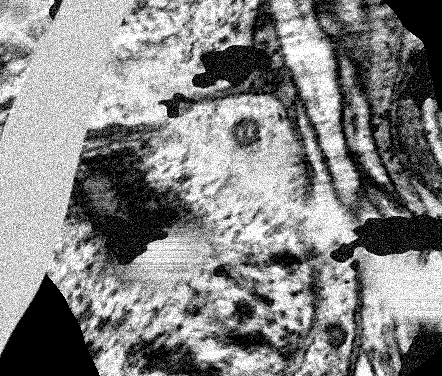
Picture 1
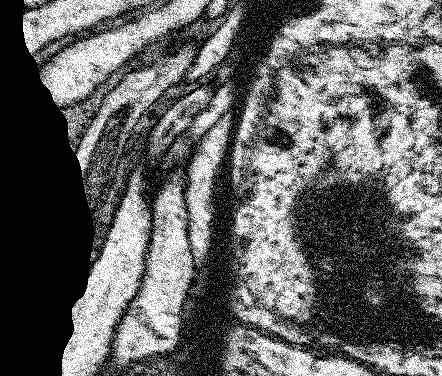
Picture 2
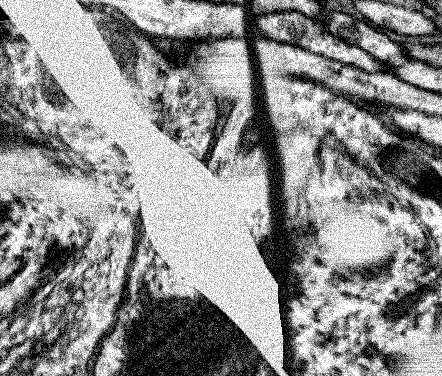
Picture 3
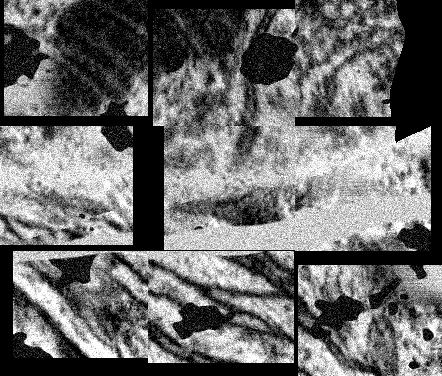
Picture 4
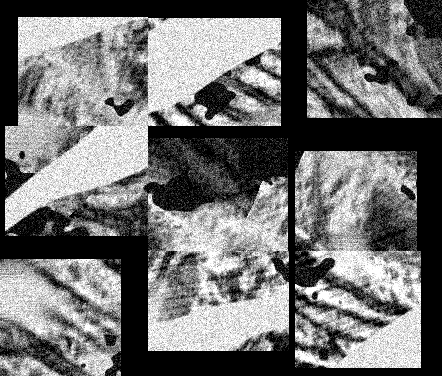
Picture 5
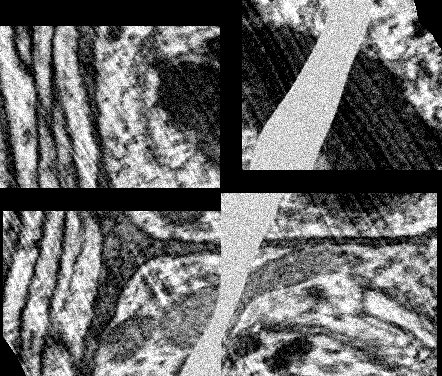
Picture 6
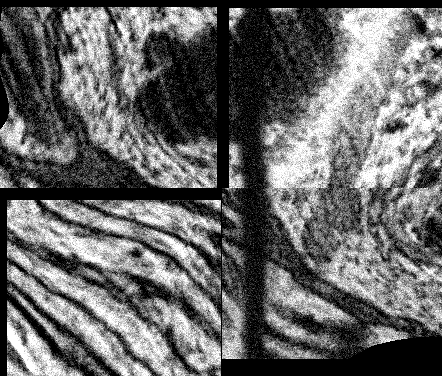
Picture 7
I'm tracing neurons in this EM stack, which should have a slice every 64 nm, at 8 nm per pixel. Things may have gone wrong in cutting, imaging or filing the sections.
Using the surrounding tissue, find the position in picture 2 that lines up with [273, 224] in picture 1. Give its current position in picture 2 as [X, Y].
[261, 163]

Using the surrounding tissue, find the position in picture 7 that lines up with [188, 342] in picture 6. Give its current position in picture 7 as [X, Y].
[346, 217]

